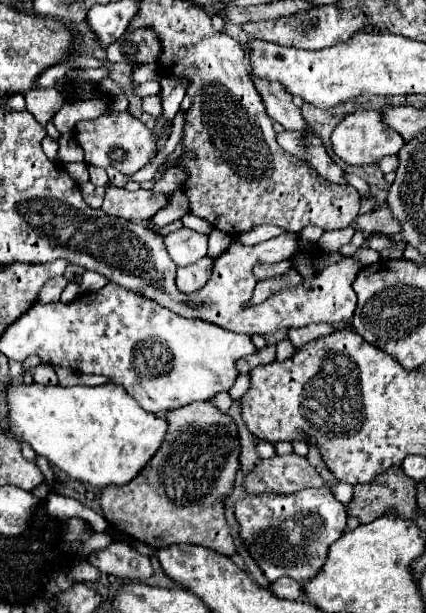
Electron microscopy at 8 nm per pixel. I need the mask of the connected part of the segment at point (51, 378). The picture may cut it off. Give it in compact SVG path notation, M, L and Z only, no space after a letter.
M38 365L34 369L30 369L32 377L34 377L34 383L44 383L44 385L56 385L58 379L56 379L56 373L54 373L54 367L52 365Z

